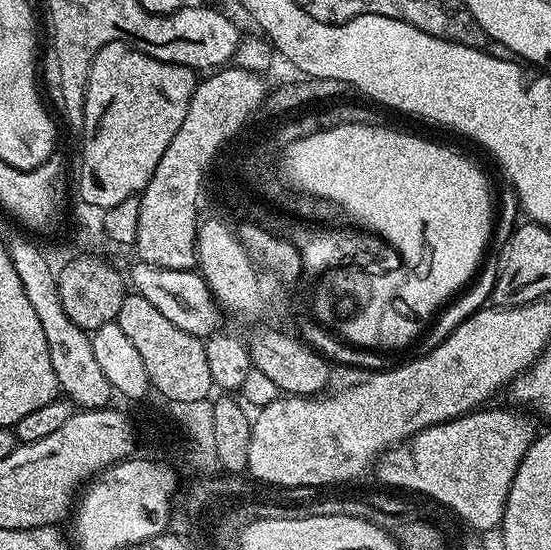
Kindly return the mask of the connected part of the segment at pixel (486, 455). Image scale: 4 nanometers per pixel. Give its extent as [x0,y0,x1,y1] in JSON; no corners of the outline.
[375,407,535,530]

